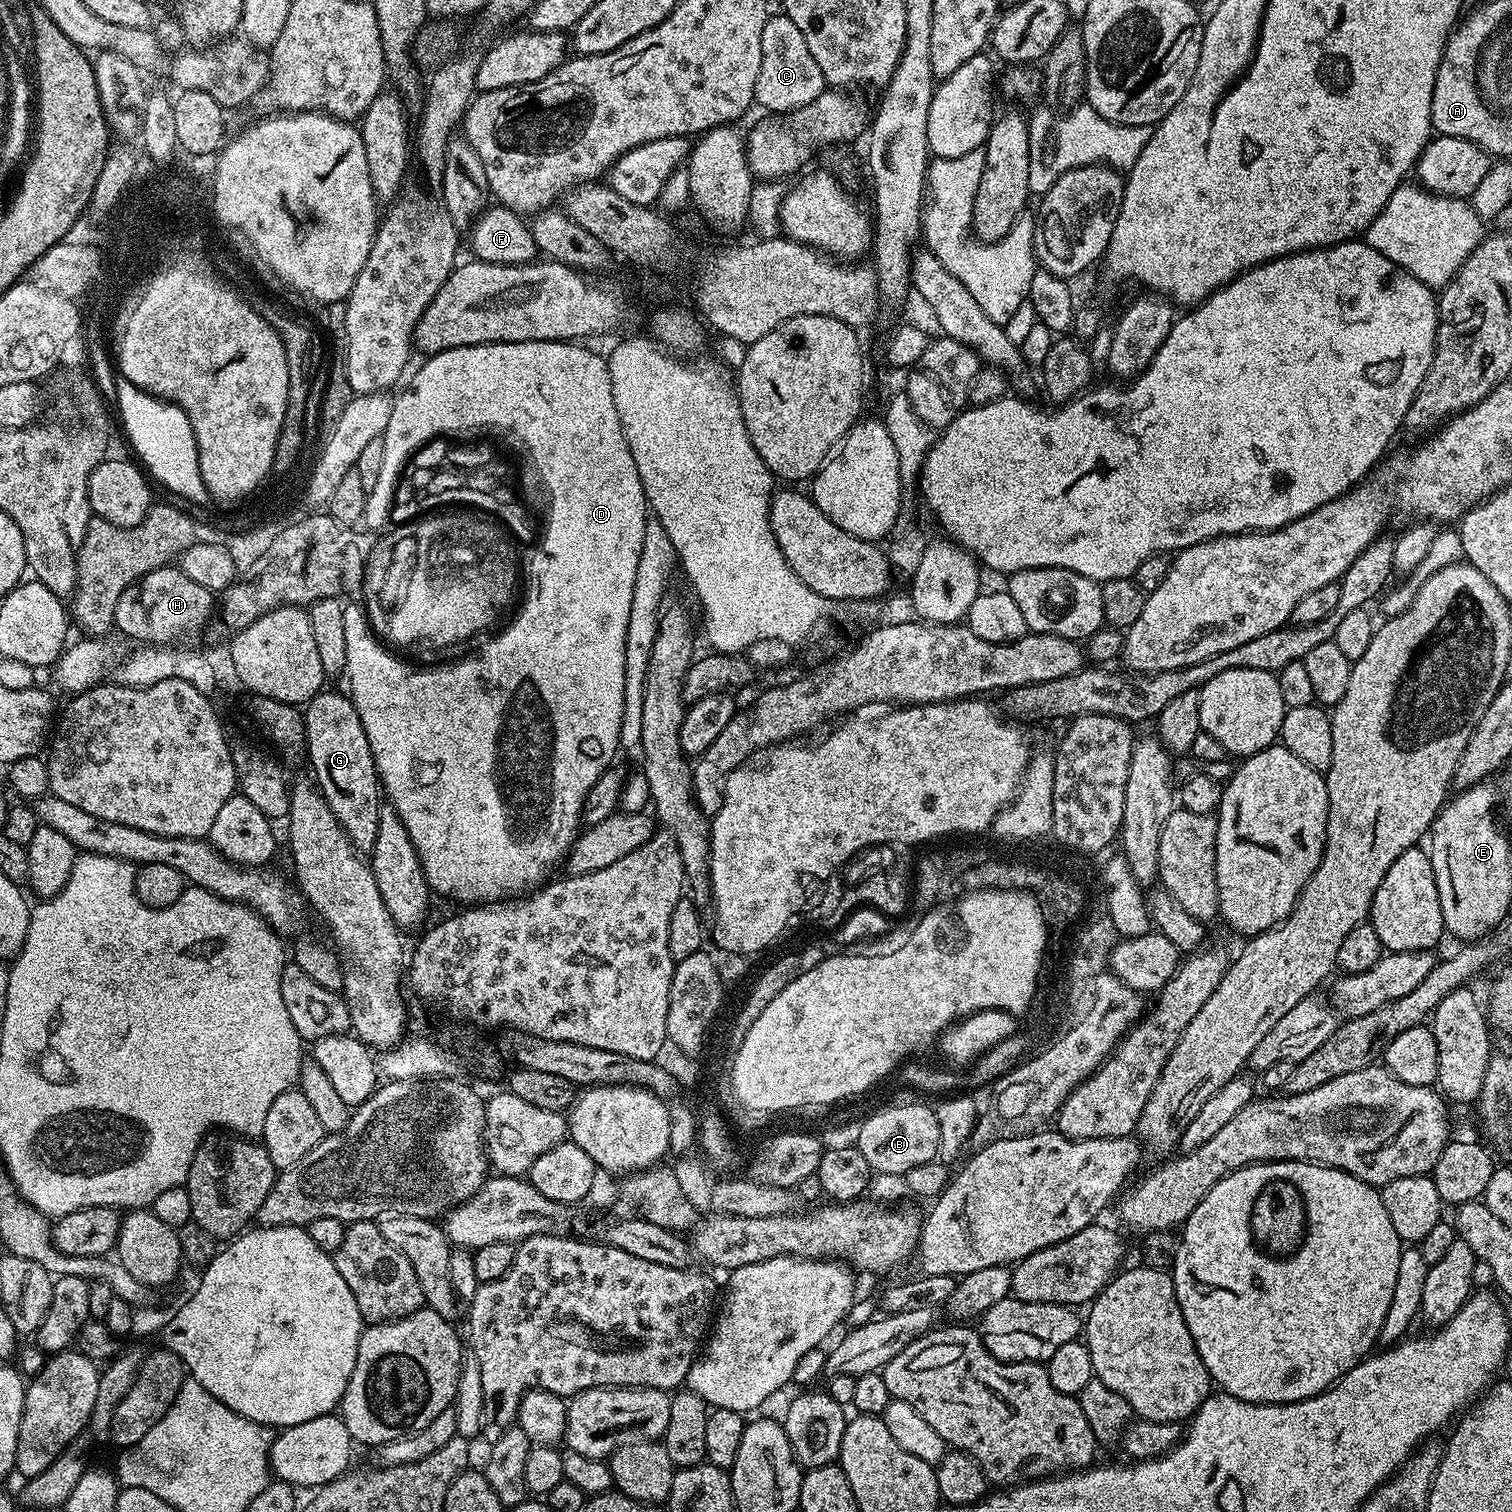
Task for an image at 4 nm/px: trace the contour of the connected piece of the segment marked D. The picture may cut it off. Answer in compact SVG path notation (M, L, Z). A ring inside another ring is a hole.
M531 340L530 342L518 342L517 344L475 344L474 346L466 346L465 348L451 348L445 352L437 352L429 355L428 360L416 372L416 377L412 380L412 385L405 390L399 397L395 397L392 405L392 413L390 414L390 422L386 422L386 430L384 431L384 445L386 446L384 460L382 462L382 471L378 477L378 482L374 486L374 490L368 493L368 501L366 502L366 510L364 511L363 523L369 524L372 528L383 529L384 523L389 523L392 515L392 506L397 499L398 493L396 488L400 484L400 474L404 470L404 464L414 454L414 450L418 450L420 440L428 440L428 435L435 435L436 432L447 433L455 437L477 437L484 438L484 435L489 432L492 436L501 436L506 443L512 448L517 448L520 452L525 452L528 455L530 463L536 467L536 472L540 475L540 480L544 483L544 488L548 491L548 521L545 522L544 528L542 524L542 535L539 537L540 548L544 552L536 552L532 556L532 565L529 566L528 572L526 568L526 584L528 580L528 593L523 593L522 600L525 604L519 605L520 613L516 616L516 621L505 630L501 636L496 636L488 645L485 646L481 652L473 651L471 654L465 655L463 658L441 664L439 666L413 666L411 663L403 664L399 660L399 655L391 656L387 652L385 645L374 635L372 629L369 627L369 621L365 613L365 609L358 603L349 603L344 610L344 617L346 618L346 681L348 680L347 691L350 693L350 699L354 707L358 710L358 718L362 722L362 726L366 730L366 738L370 742L370 750L374 758L374 766L376 767L376 775L379 776L382 785L383 795L386 797L387 803L392 805L392 811L398 814L398 818L402 818L402 826L406 826L406 834L410 834L410 842L414 842L414 850L420 859L420 865L424 871L425 878L428 879L428 887L433 893L436 892L440 896L449 896L452 900L461 900L461 905L464 906L492 906L497 902L508 902L513 898L523 897L525 894L531 894L541 887L553 875L551 874L555 868L567 857L569 850L572 849L572 843L575 842L578 833L582 828L582 813L584 810L584 799L586 794L590 794L590 786L594 786L594 782L598 782L598 778L605 770L613 763L612 760L616 756L616 747L620 744L620 727L624 724L624 715L626 709L624 706L624 663L626 662L626 630L630 622L630 602L634 602L634 578L638 574L638 558L642 550L642 542L646 534L646 526L650 519L650 509L648 507L648 499L642 490L642 478L638 478L638 466L634 466L634 454L630 454L630 446L626 442L626 434L622 434L622 422L618 422L618 410L614 410L614 394L610 390L610 374L608 373L608 362L603 355L599 356L596 352L591 352L588 348L583 348L585 345L580 342L572 342L567 346L563 340Z

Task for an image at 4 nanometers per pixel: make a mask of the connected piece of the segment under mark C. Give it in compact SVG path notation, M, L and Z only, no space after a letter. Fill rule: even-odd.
M769 15L766 26L762 26L762 70L758 70L758 82L754 82L755 103L768 111L765 113L783 114L814 102L825 90L824 75L806 47L802 30L786 15Z

